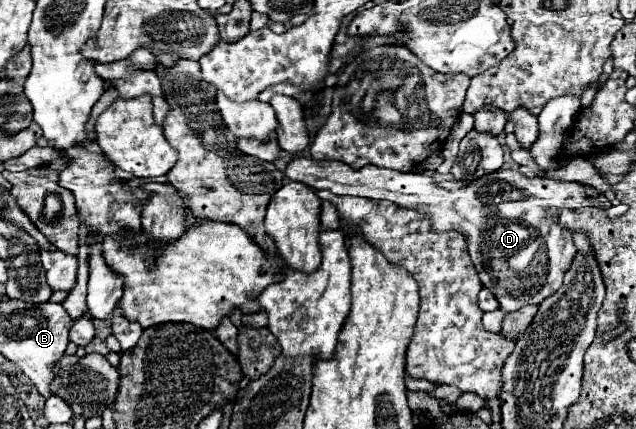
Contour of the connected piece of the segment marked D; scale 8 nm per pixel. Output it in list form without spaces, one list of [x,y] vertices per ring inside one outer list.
[[[294,158],[286,168],[286,176],[314,190],[326,188],[340,196],[390,200],[398,206],[428,214],[434,232],[462,232],[470,258],[480,274],[480,282],[492,290],[504,312],[540,304],[562,286],[564,272],[570,270],[578,250],[572,234],[558,224],[560,210],[594,206],[590,196],[600,196],[598,208],[602,210],[612,206],[604,194],[580,182],[526,178],[518,170],[498,170],[480,180],[460,182],[454,180],[452,174],[404,174],[378,166],[352,170],[344,162]]]

